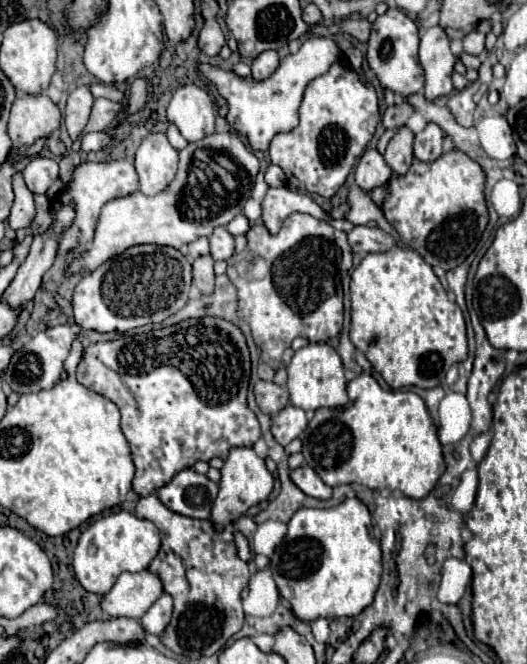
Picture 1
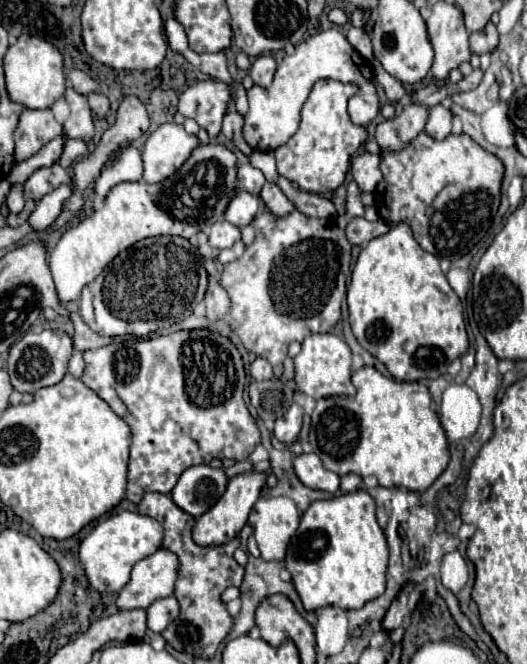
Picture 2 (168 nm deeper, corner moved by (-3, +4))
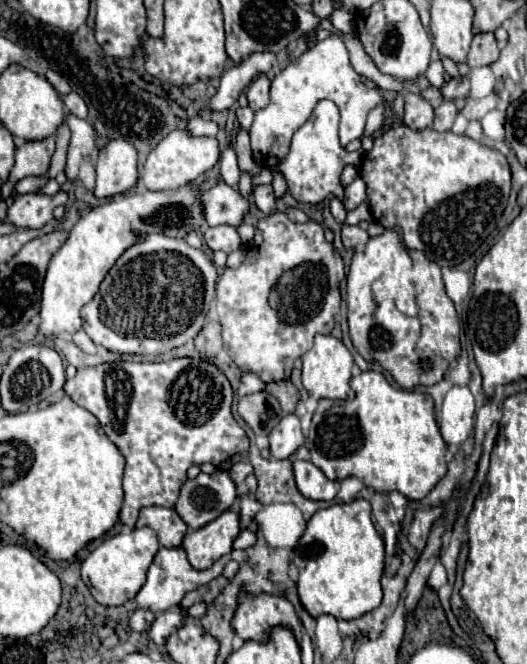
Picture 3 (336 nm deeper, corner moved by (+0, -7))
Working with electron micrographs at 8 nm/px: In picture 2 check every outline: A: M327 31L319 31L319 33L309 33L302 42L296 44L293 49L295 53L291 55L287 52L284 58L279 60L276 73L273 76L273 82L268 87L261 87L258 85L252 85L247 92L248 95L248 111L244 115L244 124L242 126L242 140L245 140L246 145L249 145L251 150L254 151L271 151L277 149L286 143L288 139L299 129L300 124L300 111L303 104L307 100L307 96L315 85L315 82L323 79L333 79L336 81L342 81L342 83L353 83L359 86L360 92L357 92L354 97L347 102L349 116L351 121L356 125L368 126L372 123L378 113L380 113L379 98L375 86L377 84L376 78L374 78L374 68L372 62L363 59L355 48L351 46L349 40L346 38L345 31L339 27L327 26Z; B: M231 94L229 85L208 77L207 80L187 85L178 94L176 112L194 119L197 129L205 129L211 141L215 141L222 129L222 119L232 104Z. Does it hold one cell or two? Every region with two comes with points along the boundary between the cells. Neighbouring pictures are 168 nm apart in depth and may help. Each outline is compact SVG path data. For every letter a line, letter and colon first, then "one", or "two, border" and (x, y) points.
A: one
B: one

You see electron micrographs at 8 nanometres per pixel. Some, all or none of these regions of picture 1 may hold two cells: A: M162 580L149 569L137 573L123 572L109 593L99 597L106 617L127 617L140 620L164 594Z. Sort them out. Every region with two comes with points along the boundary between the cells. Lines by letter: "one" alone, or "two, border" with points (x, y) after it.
A: one

